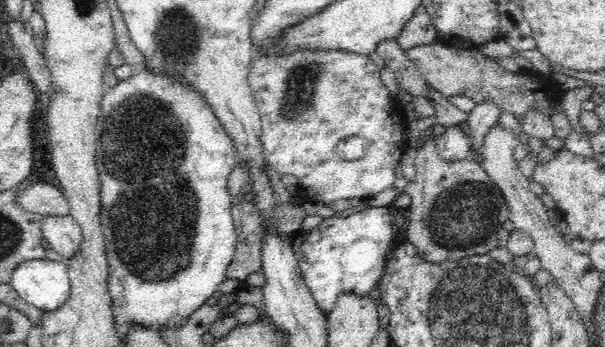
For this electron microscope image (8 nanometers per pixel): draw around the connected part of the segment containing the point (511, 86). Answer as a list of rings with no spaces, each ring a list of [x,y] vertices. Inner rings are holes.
[[[441,40],[432,44],[415,45],[405,52],[428,85],[442,93],[442,96],[447,98],[452,95],[465,95],[472,98],[476,104],[492,100],[500,108],[502,117],[508,115],[521,121],[529,109],[536,109],[551,117],[551,113],[555,112],[553,103],[560,102],[566,93],[566,90],[548,76],[534,71],[508,72],[479,50],[448,47],[442,44]]]

